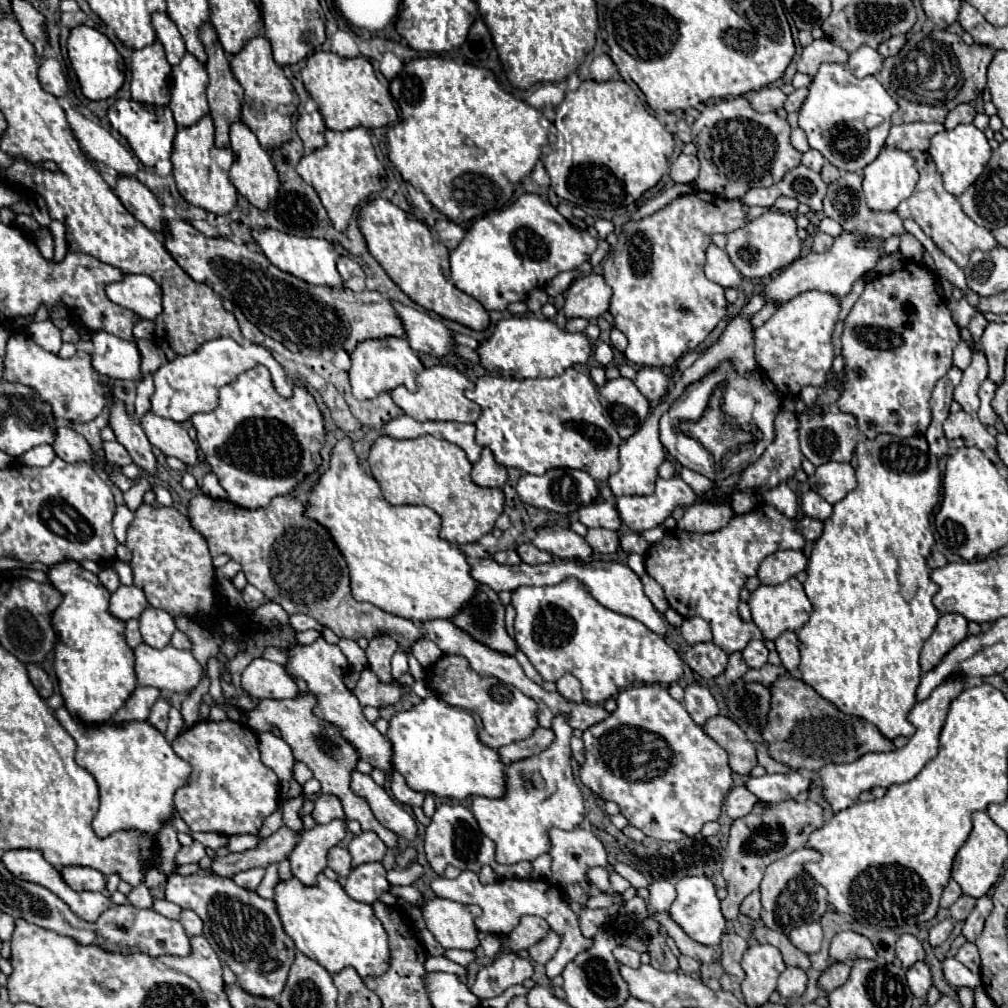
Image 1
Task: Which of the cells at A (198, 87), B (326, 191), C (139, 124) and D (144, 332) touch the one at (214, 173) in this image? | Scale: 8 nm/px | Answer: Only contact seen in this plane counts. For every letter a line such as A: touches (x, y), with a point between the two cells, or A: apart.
A: touches (194, 123)
B: apart
C: touches (172, 142)
D: apart

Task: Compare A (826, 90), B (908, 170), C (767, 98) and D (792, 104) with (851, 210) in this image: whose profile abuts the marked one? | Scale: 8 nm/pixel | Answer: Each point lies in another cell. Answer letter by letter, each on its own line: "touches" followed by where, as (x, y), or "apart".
A: touches (851, 171)
B: touches (866, 201)
C: apart
D: apart

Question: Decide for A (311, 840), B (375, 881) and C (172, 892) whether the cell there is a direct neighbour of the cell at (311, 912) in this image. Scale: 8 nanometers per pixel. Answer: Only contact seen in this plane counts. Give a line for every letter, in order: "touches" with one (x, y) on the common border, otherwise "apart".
A: touches (305, 884)
B: touches (353, 898)
C: touches (282, 926)

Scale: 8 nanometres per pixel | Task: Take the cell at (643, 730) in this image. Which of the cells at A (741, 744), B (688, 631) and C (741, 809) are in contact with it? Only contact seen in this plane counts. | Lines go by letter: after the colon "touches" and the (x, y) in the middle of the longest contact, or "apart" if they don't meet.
A: touches (721, 747)
B: apart
C: touches (725, 798)

